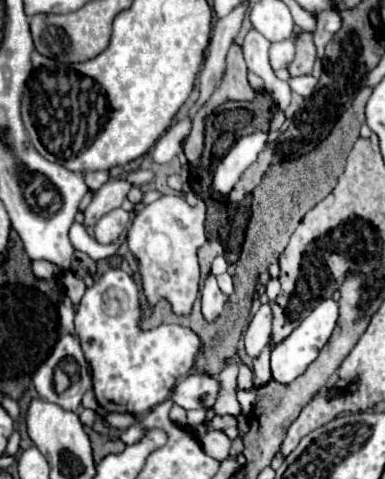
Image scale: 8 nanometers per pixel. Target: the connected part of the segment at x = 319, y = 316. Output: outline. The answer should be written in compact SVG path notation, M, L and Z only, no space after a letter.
M332 298L320 302L318 308L314 308L310 312L310 316L288 336L288 340L284 340L282 344L278 344L272 350L272 354L270 354L270 360L272 360L272 378L278 384L290 384L298 376L302 376L306 372L306 368L310 366L310 362L316 360L316 356L322 350L322 346L328 342L328 338L330 338L330 334L332 334L332 330L336 326L336 320L338 320L338 304Z

